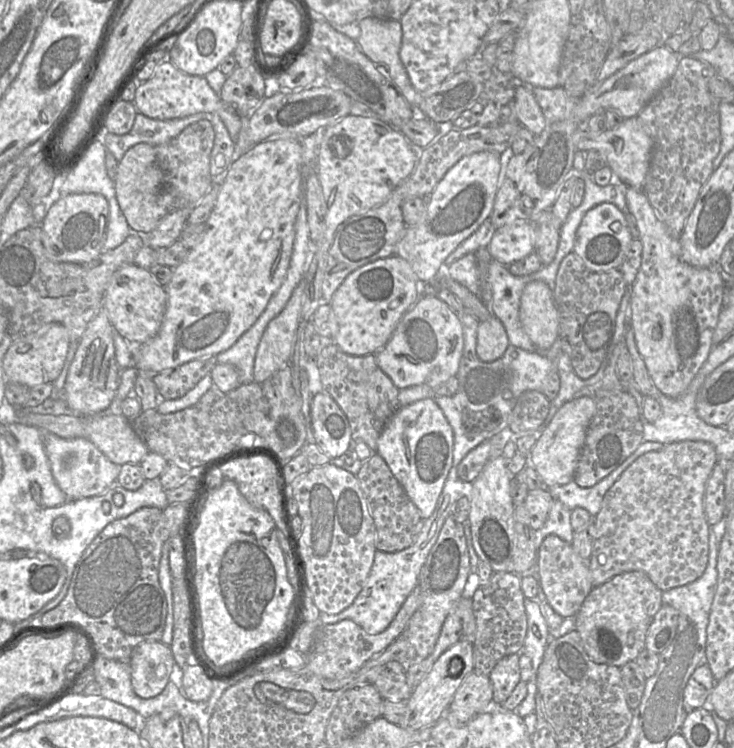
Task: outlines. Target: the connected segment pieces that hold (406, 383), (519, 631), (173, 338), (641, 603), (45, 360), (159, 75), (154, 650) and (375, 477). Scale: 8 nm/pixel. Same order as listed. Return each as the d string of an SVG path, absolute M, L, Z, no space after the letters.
M421 296L402 316L387 344L375 356L380 369L399 390L413 385L427 385L433 389L456 375L463 347L463 327L458 314L438 298Z
M494 572L488 582L475 590L471 598L476 629L470 641L473 644L473 671L477 674L489 676L503 657L523 651L528 622L521 578L514 573Z
M299 138L264 140L257 143L250 151L231 163L224 182L219 187L218 197L213 210L205 222L205 232L201 241L188 249L185 260L175 268L168 285L163 286L167 293L167 306L161 327L150 340L139 345L132 345L134 367L138 370L161 372L174 369L198 358L217 355L229 349L238 338L248 330L266 308L272 295L283 283L289 267L295 238L295 220L303 197L302 146Z
M631 571L593 587L575 615L584 650L595 663L621 667L645 649L646 634L663 605L662 591L642 571Z
M60 323L47 324L37 332L15 340L3 359L3 370L7 381L24 385L30 389L53 383L64 367L69 347L68 330Z
M169 60L163 61L152 76L143 83L137 83L135 99L132 102L143 115L159 120L184 118L196 113L216 113L225 125L230 137L236 141L248 118L241 118L216 94L203 76L188 75L180 71Z
M145 641L130 656L130 677L134 692L149 699L167 686L175 660L169 645L161 641Z
M373 453L363 462L356 477L376 528L377 551L398 552L409 547L420 532L424 520L384 459L379 454Z

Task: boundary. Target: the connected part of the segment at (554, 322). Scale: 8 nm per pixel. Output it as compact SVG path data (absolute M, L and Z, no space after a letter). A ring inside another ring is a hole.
M542 281L528 283L520 298L520 323L531 342L547 350L558 338L559 317L550 287Z

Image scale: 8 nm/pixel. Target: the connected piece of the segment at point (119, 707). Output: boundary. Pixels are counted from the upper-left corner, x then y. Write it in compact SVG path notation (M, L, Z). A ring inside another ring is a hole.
M101 698L97 702L86 707L80 707L69 711L61 711L48 719L78 716L102 717L122 723L136 731L141 730L141 717L135 710L106 698Z

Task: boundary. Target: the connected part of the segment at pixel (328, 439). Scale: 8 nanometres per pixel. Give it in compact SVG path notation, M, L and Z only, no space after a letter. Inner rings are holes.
M325 392L312 397L311 439L329 458L344 454L352 442L348 419L338 404Z

